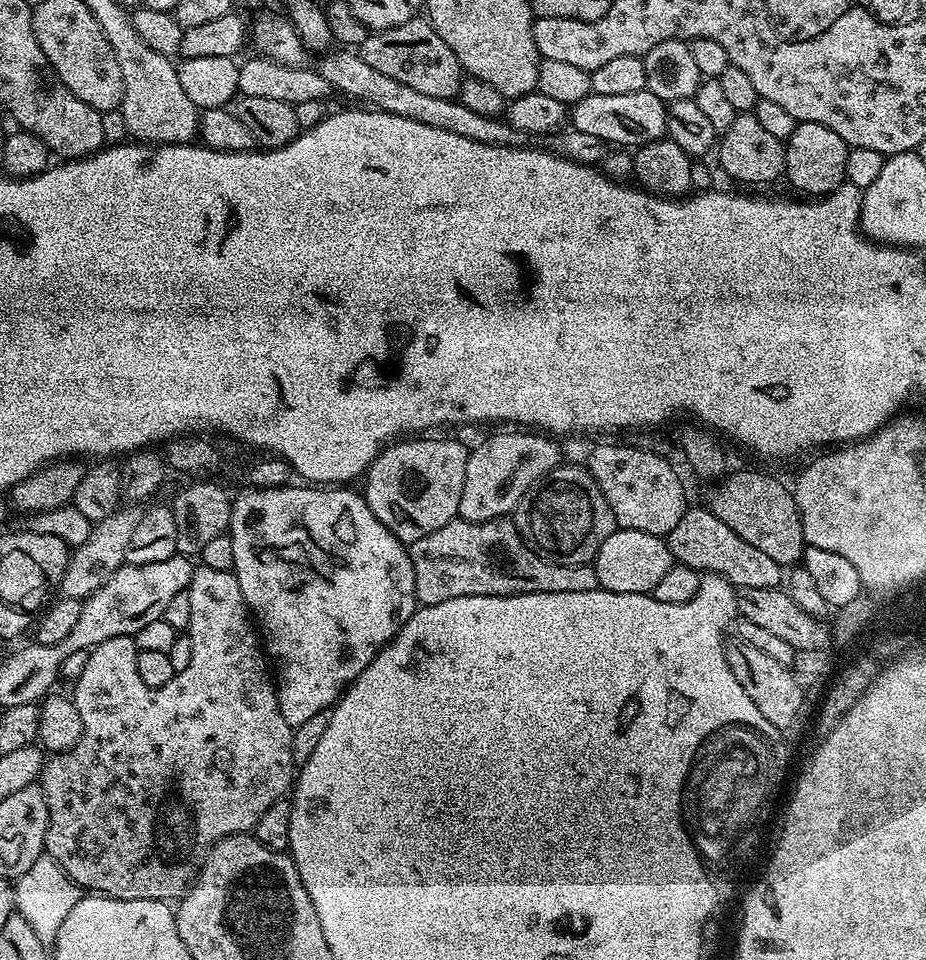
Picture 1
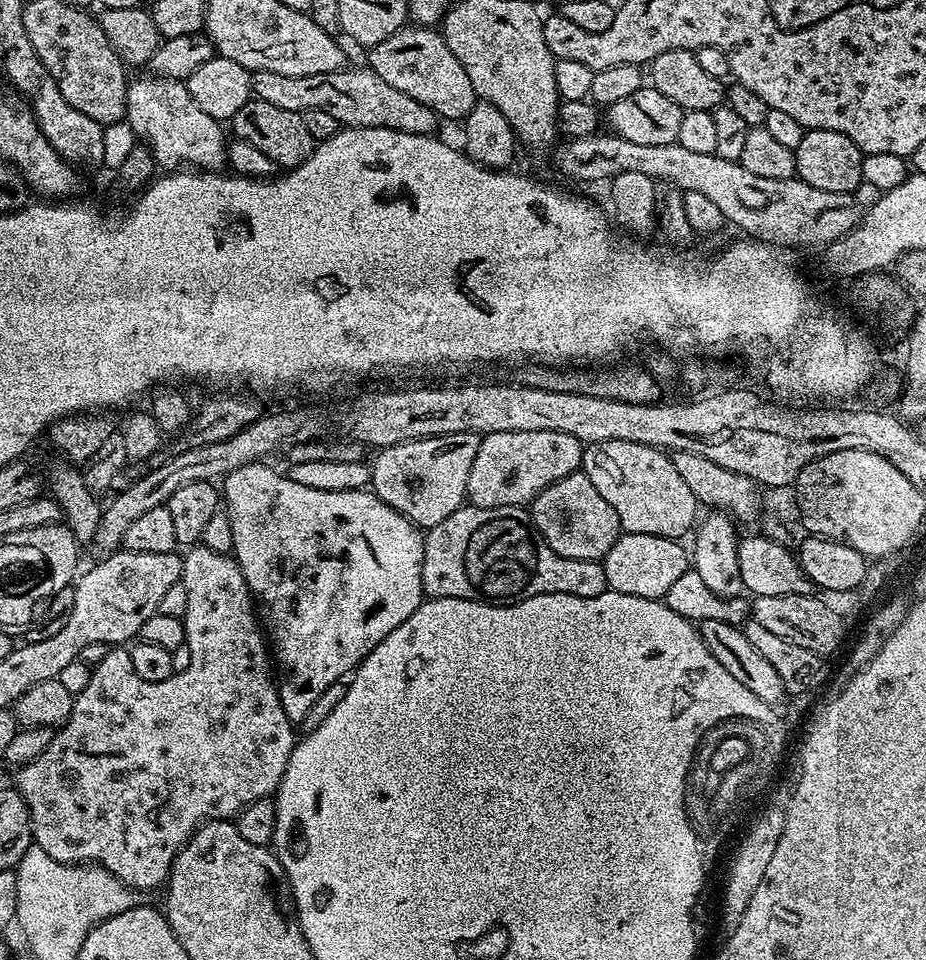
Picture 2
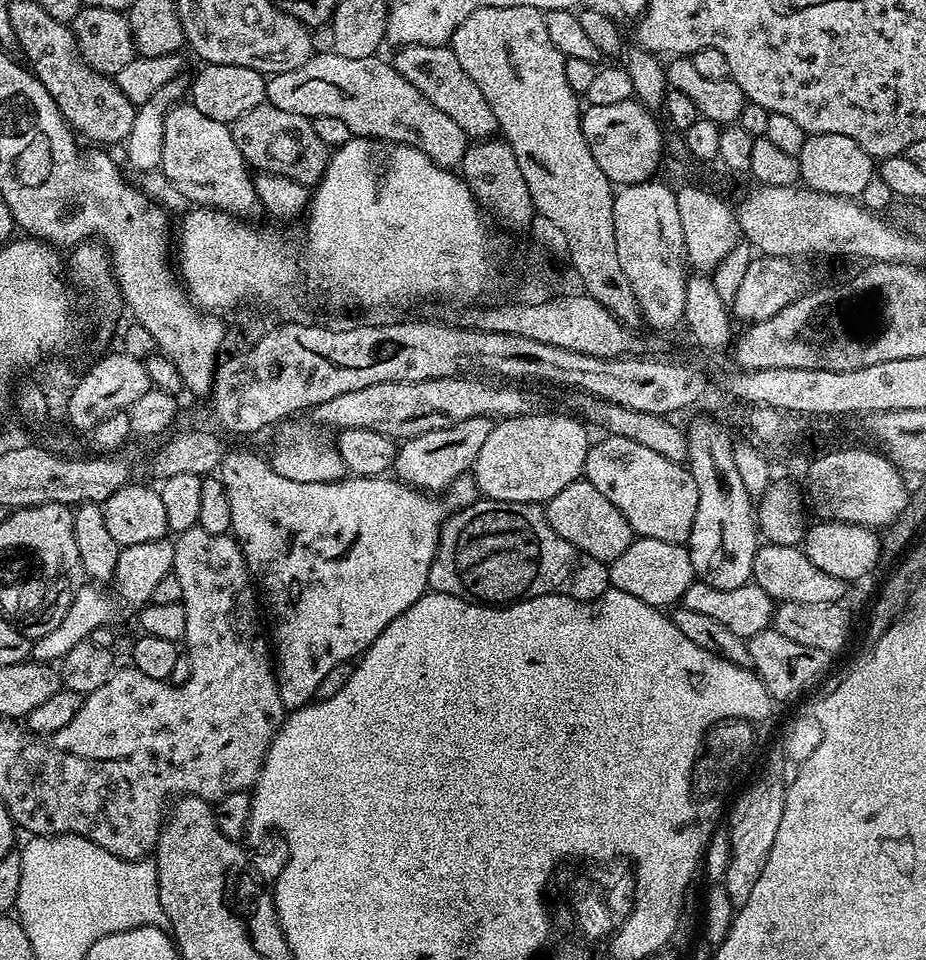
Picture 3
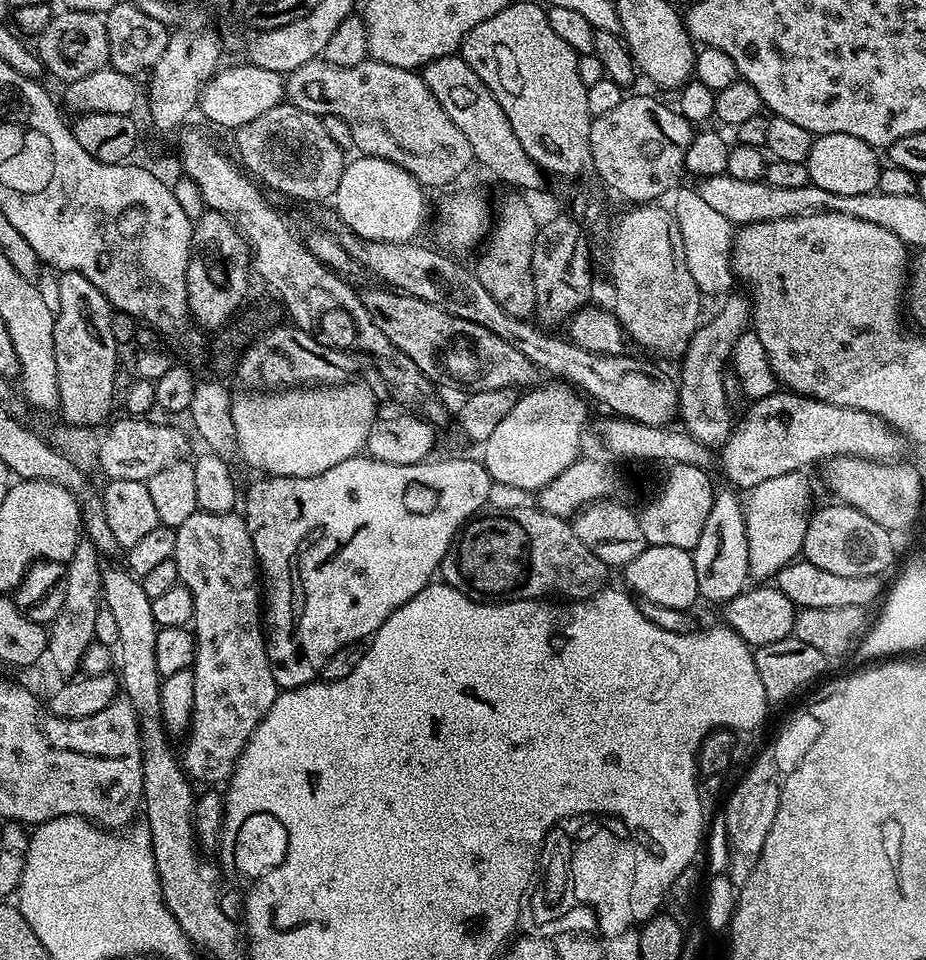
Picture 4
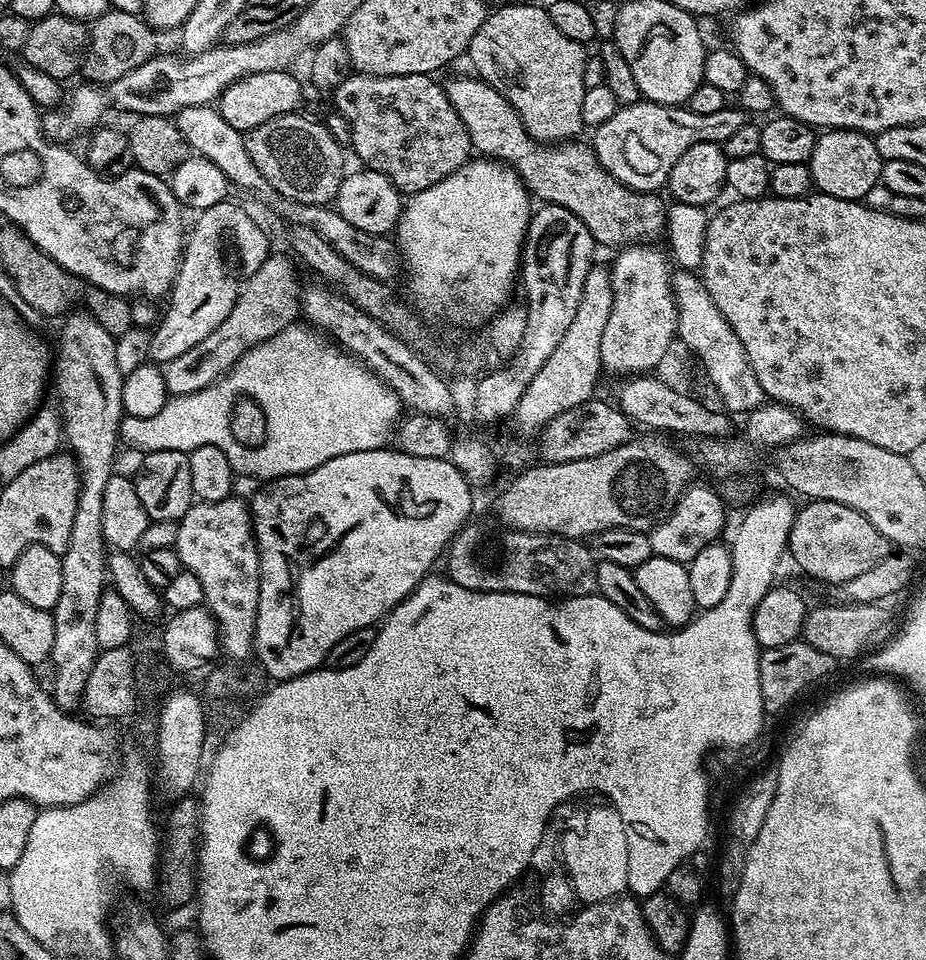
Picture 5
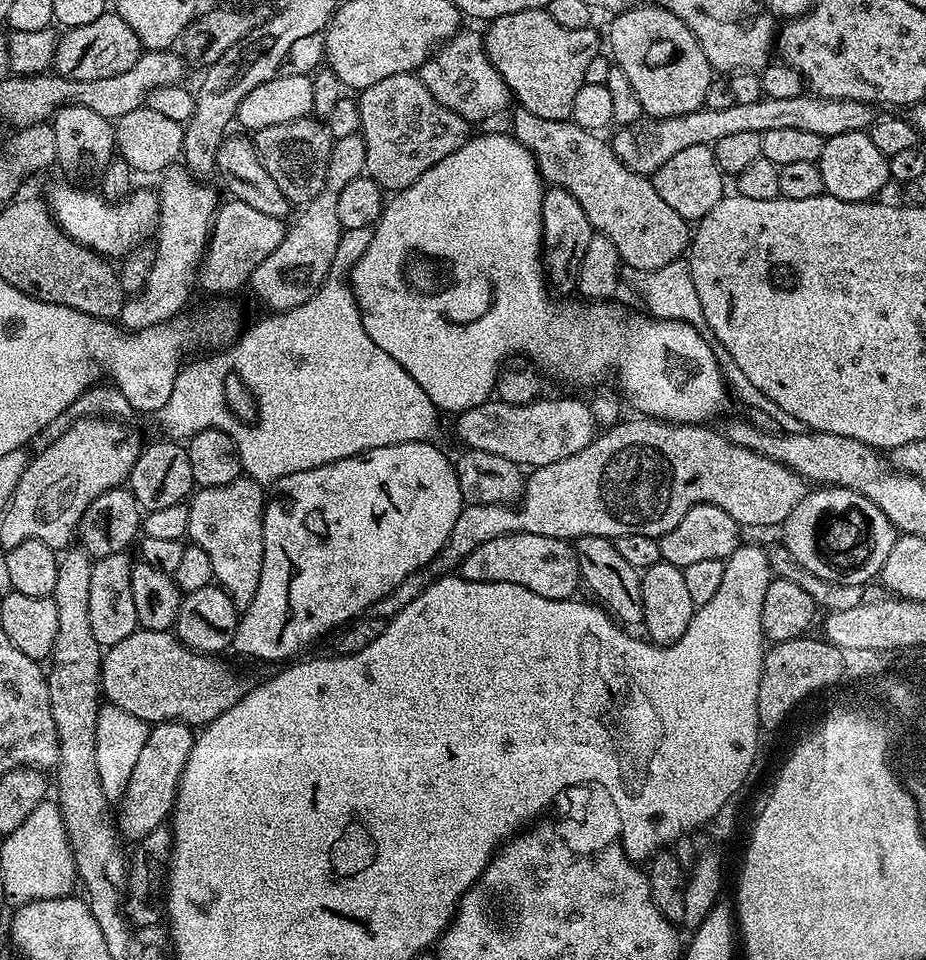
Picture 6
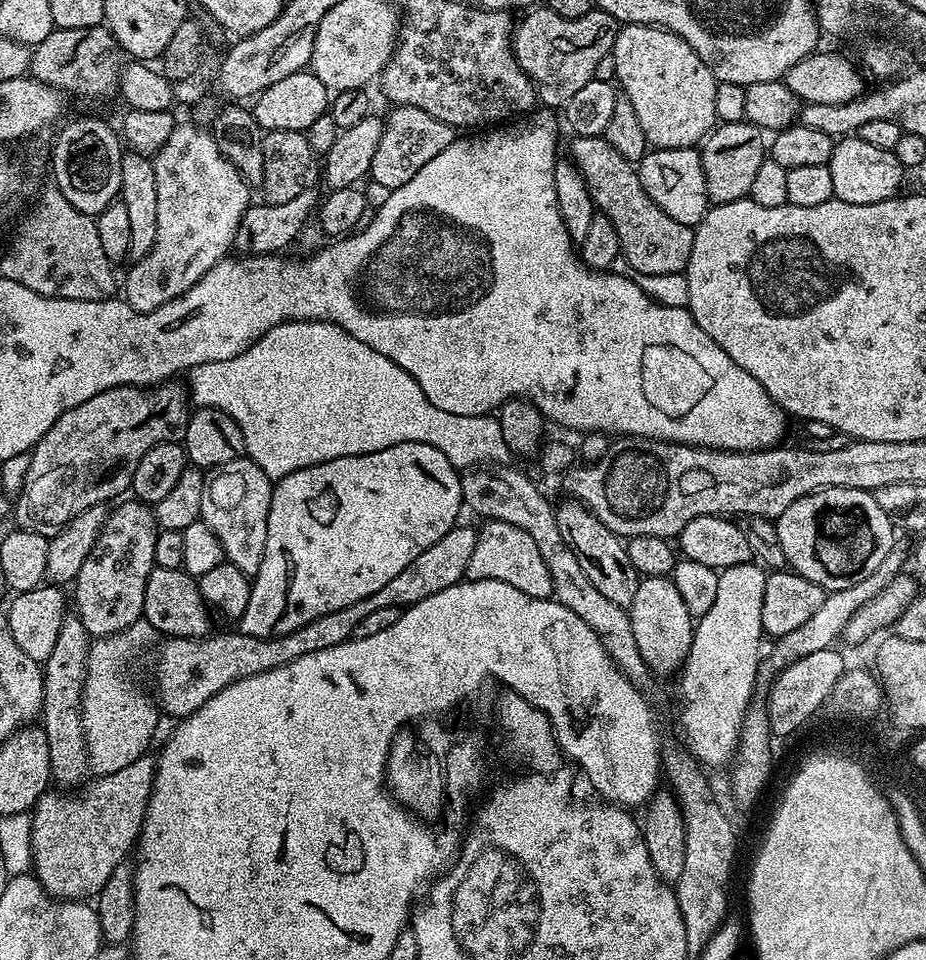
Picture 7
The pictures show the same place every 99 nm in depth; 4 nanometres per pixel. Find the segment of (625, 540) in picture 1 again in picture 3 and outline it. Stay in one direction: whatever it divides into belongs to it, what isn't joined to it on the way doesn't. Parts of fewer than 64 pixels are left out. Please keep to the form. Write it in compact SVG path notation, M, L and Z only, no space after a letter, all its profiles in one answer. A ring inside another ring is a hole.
M642 536L633 539L632 544L626 546L625 552L618 554L618 558L608 564L608 583L611 587L619 592L634 594L634 598L661 610L683 601L686 590L696 579L687 547L683 544L658 542L658 538Z

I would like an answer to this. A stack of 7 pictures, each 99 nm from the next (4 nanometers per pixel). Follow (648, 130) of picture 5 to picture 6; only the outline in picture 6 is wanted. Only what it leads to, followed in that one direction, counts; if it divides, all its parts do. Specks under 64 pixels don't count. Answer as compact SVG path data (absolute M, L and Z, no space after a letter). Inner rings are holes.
M805 94L794 98L762 98L758 102L734 103L726 110L702 107L697 112L671 116L670 118L645 118L637 124L626 124L615 129L616 137L610 143L614 154L630 170L639 176L651 177L659 170L662 162L670 162L674 154L687 150L690 146L706 144L715 146L730 134L747 132L764 133L766 130L806 130L822 137L837 136L847 132L863 132L874 123L873 105L856 104L852 100L831 100L825 96Z

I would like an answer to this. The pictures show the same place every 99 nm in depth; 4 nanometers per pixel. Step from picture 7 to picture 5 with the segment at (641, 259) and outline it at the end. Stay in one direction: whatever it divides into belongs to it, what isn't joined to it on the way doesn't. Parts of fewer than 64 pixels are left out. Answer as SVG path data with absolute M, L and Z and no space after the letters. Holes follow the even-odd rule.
M475 75L456 76L444 84L450 106L458 110L473 149L481 157L511 168L537 201L557 204L574 214L590 230L597 245L620 250L627 245L656 242L665 235L666 204L659 195L635 192L614 178L596 160L587 143L565 142L551 146L540 144L522 126L520 115L498 90Z

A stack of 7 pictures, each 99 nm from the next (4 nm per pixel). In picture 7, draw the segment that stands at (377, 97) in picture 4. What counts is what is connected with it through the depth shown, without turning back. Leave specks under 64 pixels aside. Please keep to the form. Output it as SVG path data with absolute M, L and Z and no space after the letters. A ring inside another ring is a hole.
M396 106L391 110L389 116L383 117L382 142L378 142L378 151L374 154L370 179L394 189L406 186L406 182L410 182L410 178L430 162L430 158L442 154L442 150L457 139L458 132L446 122L434 118L434 114L426 114L426 110L414 106Z

